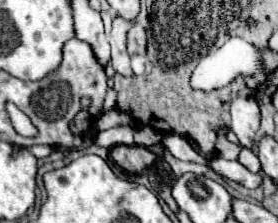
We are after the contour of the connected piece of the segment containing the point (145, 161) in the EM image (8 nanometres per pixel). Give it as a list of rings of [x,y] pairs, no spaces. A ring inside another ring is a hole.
[[[117,145],[113,147],[113,159],[127,173],[141,173],[145,167],[149,167],[155,161],[155,155],[145,147]]]

